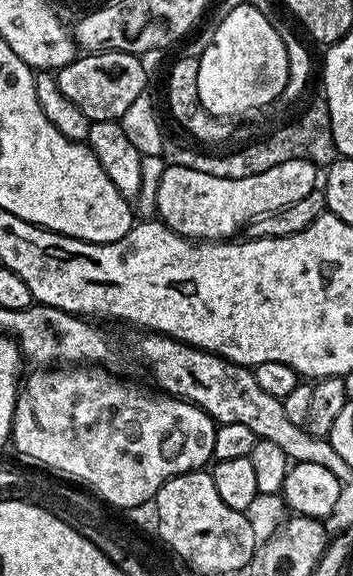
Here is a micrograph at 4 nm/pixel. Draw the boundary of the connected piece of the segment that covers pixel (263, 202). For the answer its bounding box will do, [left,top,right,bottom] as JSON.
[156,160,320,242]

